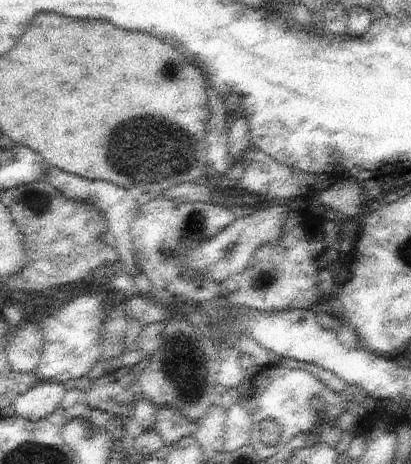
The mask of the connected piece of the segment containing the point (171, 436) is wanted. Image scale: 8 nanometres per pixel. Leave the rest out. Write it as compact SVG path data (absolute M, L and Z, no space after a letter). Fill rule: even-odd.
M161 407L156 416L155 432L160 434L166 445L174 445L183 437L195 437L199 428L199 420L190 421L179 411Z

